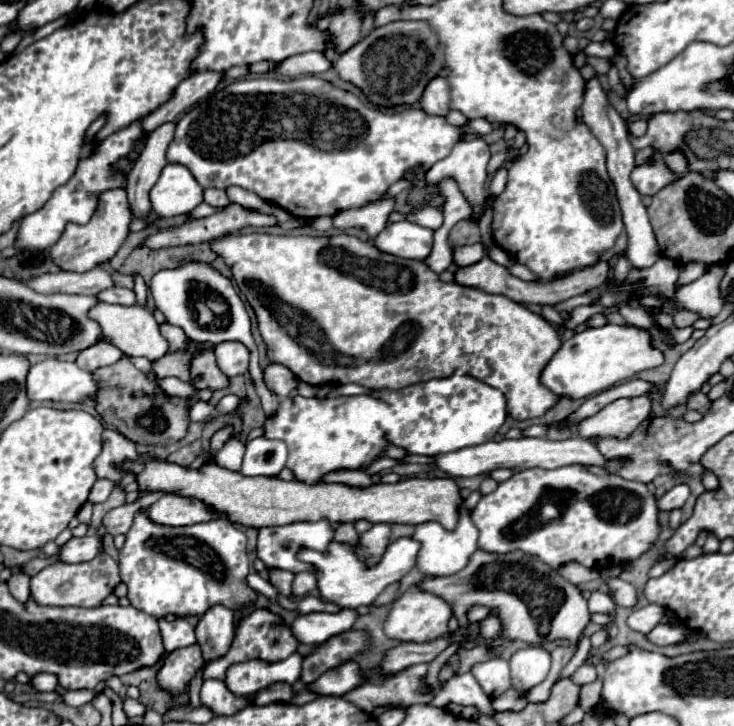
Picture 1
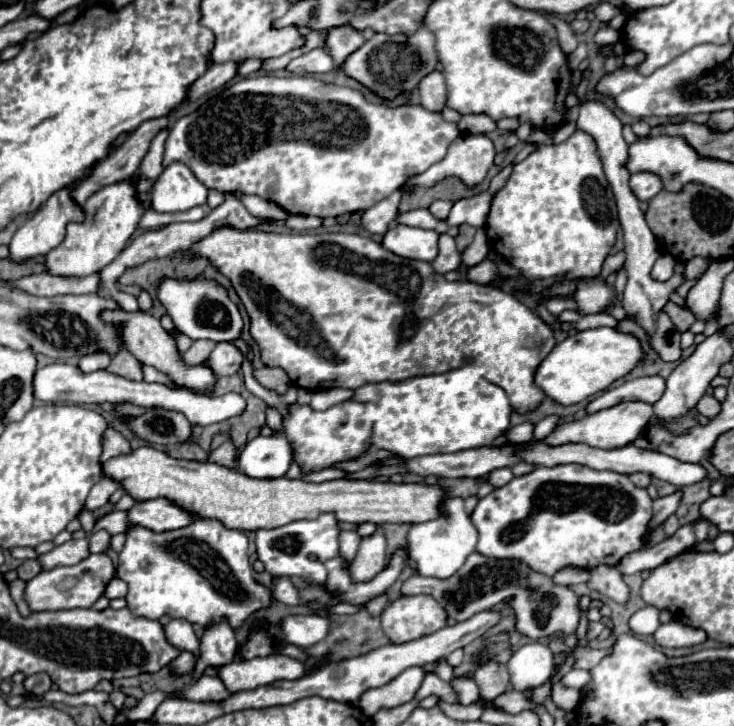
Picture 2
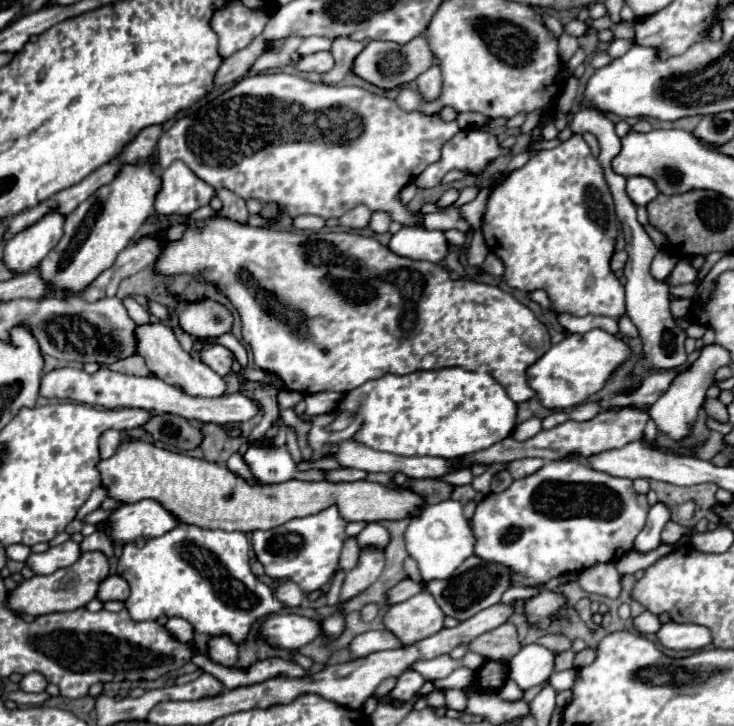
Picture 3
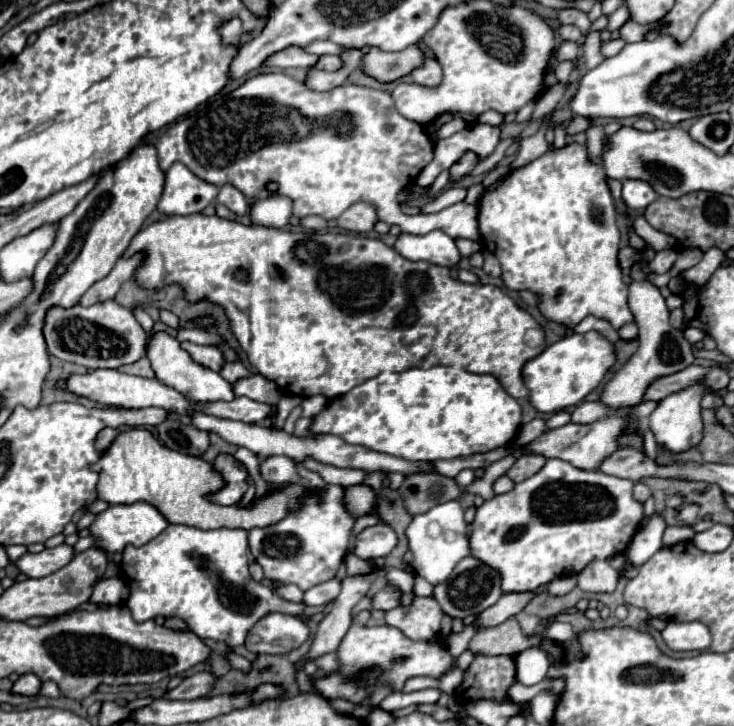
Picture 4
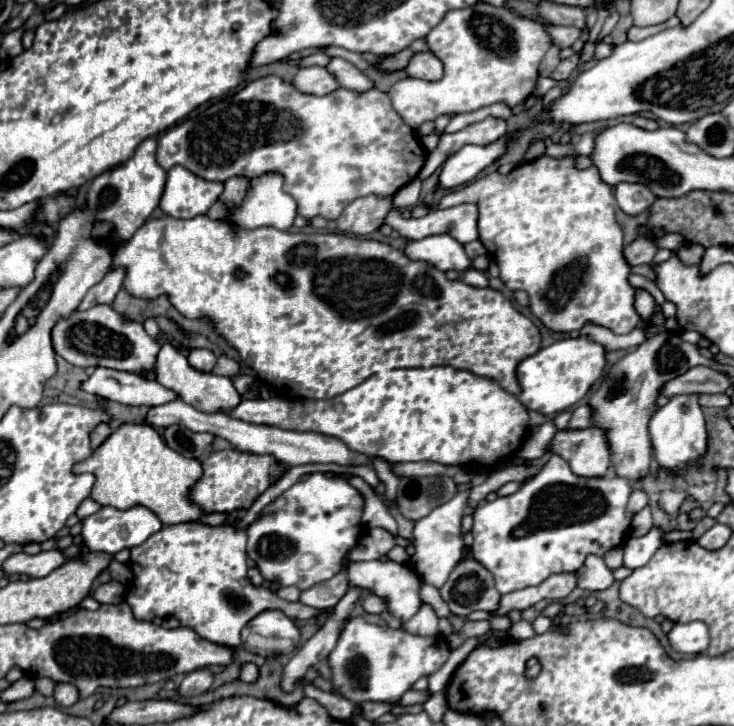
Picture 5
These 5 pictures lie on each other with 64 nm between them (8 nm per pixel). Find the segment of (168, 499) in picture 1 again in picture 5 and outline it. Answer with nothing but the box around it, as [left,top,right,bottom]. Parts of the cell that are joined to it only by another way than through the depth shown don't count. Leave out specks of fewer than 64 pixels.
[82,506,164,554]

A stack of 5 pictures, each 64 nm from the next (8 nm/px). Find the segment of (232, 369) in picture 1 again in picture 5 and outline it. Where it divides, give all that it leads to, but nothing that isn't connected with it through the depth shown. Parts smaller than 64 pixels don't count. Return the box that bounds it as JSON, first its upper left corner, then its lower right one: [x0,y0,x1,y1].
[182,344,218,372]

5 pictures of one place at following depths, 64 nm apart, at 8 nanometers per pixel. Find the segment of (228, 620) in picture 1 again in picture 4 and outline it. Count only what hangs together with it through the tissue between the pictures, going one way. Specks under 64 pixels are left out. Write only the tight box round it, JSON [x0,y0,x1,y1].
[226,650,250,672]

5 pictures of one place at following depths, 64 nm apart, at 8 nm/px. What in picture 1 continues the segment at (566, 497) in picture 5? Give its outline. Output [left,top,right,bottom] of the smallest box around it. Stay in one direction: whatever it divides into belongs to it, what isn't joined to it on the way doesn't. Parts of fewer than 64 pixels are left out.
[470,464,662,570]

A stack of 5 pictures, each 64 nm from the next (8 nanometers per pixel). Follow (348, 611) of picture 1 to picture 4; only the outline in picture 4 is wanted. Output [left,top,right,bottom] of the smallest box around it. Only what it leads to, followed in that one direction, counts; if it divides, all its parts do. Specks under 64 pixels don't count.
[246,612,310,654]

